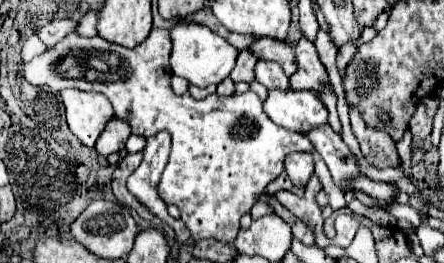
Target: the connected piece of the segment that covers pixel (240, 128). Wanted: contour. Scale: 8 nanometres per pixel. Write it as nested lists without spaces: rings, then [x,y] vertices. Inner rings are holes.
[[[152,29],[148,39],[134,49],[114,45],[100,35],[86,39],[78,33],[70,33],[54,49],[48,49],[34,61],[24,63],[24,77],[36,87],[48,87],[48,91],[52,93],[58,93],[66,87],[104,93],[110,99],[116,117],[126,119],[134,135],[148,139],[156,131],[168,131],[172,135],[172,151],[158,185],[160,197],[180,209],[180,217],[196,241],[210,237],[216,241],[234,243],[240,231],[240,217],[252,209],[252,205],[256,203],[256,195],[262,193],[270,181],[284,173],[282,159],[286,159],[286,155],[290,153],[312,153],[314,145],[310,143],[310,139],[306,139],[306,135],[276,125],[264,113],[262,101],[254,91],[248,91],[244,95],[234,93],[230,97],[208,95],[200,101],[196,101],[188,93],[176,95],[170,87],[170,47],[172,45],[168,29]]]

